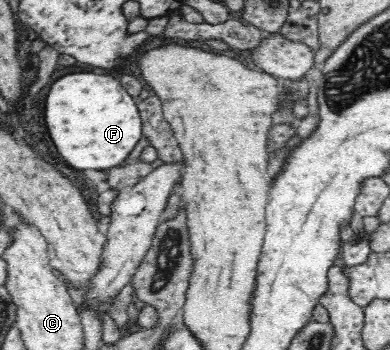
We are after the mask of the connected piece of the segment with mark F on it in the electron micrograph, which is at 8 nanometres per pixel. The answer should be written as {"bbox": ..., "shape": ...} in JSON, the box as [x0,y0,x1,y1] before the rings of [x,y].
{"bbox":[44,72,140,170],"shape":[[[78,72],[78,74],[66,74],[60,80],[56,80],[46,96],[44,104],[44,120],[48,134],[52,142],[56,144],[60,156],[78,170],[101,170],[118,166],[128,152],[134,148],[134,144],[140,140],[140,114],[136,110],[134,100],[130,94],[120,86],[120,82],[110,74],[92,74],[92,72]]]}

